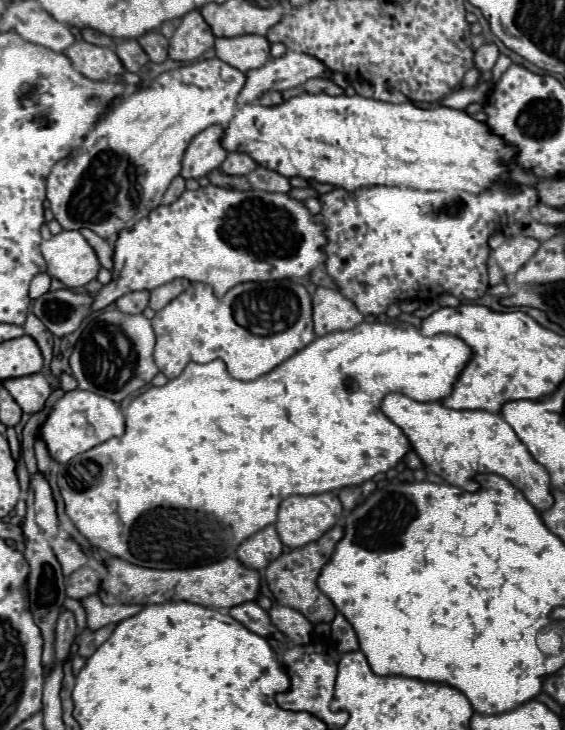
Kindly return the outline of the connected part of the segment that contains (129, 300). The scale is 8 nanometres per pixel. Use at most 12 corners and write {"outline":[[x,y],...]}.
{"outline":[[147,290],[129,292],[115,302],[127,314],[141,314],[149,304]]}

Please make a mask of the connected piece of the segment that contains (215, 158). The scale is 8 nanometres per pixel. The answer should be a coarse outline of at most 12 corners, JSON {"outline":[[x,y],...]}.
{"outline":[[221,126],[197,134],[185,150],[179,176],[199,180],[219,168],[227,152]]}

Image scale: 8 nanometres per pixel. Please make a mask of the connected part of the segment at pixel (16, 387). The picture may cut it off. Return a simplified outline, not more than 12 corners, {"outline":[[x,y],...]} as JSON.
{"outline":[[41,372],[3,386],[27,414],[41,412],[51,386]]}

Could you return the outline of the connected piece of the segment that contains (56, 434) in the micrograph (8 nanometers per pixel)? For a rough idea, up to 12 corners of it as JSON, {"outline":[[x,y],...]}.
{"outline":[[95,392],[63,394],[39,430],[67,464],[109,438],[125,416]]}

